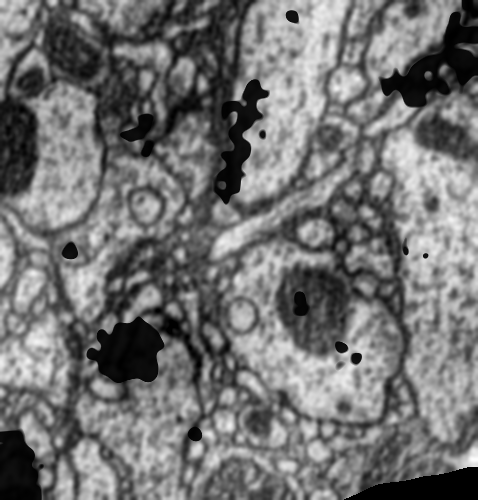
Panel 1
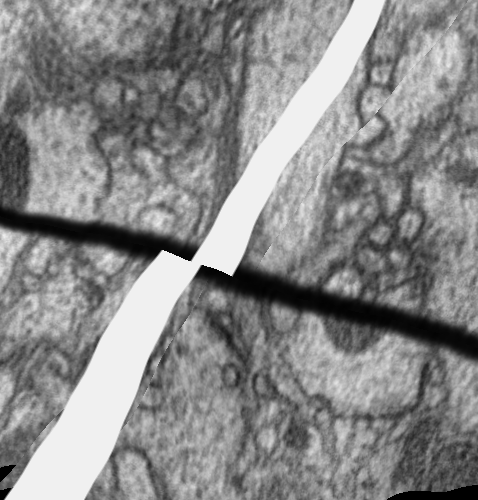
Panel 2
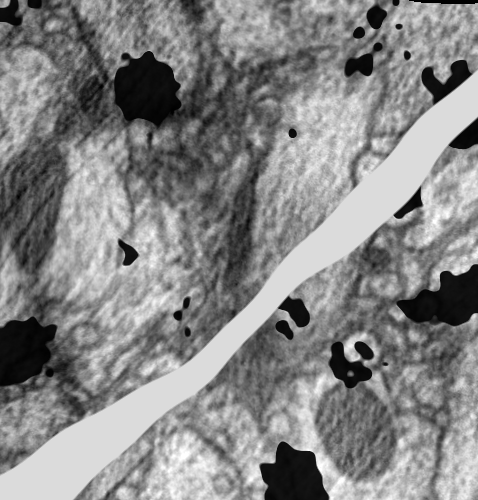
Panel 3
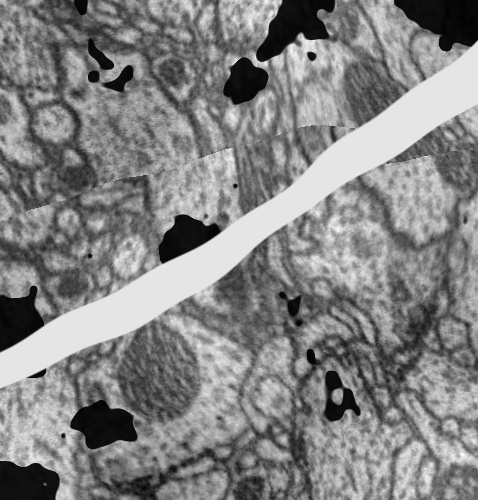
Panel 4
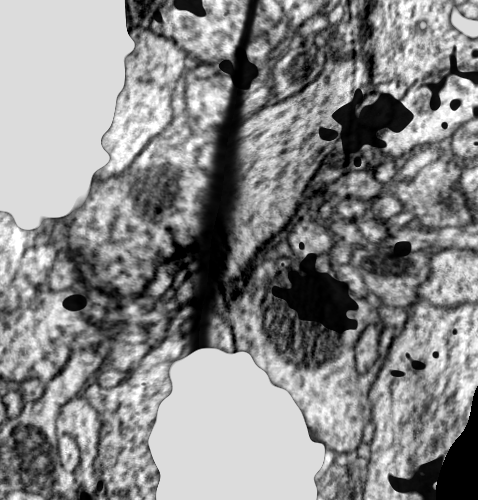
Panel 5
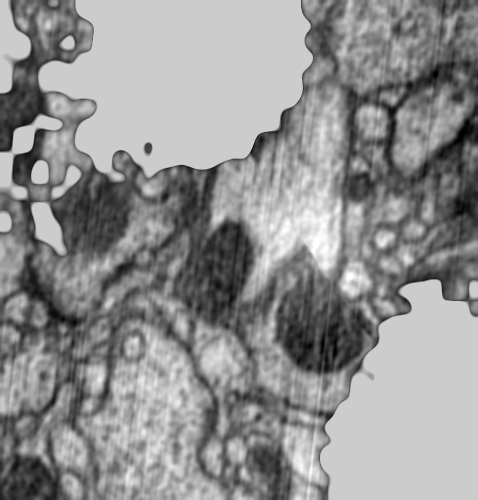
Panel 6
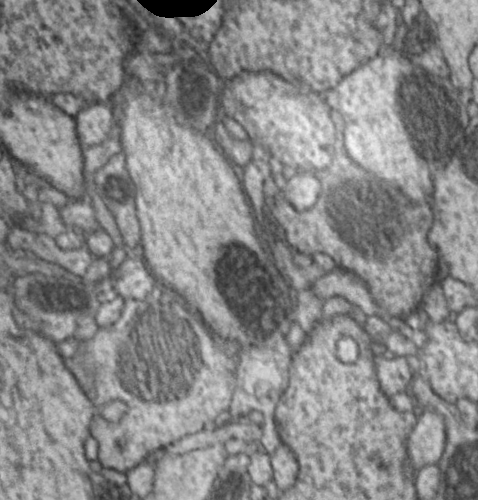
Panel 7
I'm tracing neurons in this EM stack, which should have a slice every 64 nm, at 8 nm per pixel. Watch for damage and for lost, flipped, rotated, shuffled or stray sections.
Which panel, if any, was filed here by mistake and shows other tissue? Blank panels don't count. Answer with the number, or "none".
none

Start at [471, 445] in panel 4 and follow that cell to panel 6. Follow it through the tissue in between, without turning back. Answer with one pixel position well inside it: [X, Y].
[7, 443]

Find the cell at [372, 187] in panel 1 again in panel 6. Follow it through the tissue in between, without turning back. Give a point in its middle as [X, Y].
[413, 231]

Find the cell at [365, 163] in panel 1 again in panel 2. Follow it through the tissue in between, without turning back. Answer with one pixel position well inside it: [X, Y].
[390, 193]

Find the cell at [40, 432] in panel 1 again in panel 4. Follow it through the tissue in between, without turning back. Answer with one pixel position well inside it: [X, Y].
[426, 480]

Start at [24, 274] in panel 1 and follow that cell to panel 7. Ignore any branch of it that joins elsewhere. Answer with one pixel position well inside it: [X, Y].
[460, 295]

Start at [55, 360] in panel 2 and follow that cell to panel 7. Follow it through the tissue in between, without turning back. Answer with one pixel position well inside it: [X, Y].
[468, 409]

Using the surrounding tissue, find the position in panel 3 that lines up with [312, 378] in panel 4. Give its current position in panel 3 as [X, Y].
[209, 449]

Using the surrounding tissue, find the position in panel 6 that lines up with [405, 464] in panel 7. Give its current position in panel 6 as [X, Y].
[92, 468]

